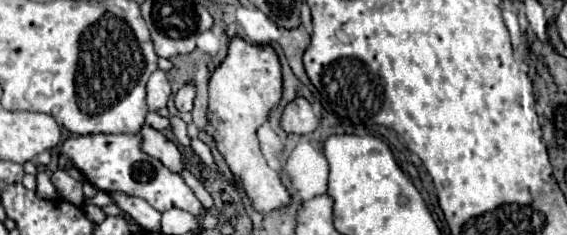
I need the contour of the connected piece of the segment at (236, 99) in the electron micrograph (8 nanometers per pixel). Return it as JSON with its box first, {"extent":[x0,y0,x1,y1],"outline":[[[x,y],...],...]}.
{"extent":[209,37,291,213],"outline":[[[239,37],[231,39],[227,57],[215,69],[215,73],[211,75],[211,81],[209,81],[209,121],[215,127],[215,141],[217,141],[219,151],[223,153],[233,175],[237,175],[243,181],[245,193],[249,195],[253,209],[259,213],[275,211],[279,207],[285,207],[291,201],[287,189],[279,181],[279,175],[267,165],[265,157],[261,155],[259,141],[257,141],[257,127],[267,121],[269,111],[273,107],[277,107],[279,99],[281,99],[281,65],[279,65],[277,53],[271,47],[257,47]]]}

